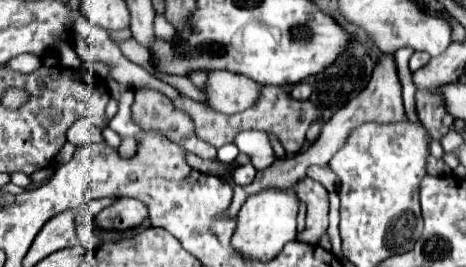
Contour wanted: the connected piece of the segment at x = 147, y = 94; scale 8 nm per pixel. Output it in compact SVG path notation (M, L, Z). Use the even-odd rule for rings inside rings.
M135 89L135 103L131 107L131 119L141 131L159 131L173 143L179 143L185 151L191 151L203 159L215 159L217 149L209 143L195 139L193 121L183 123L179 111L167 109L169 99L155 89Z

